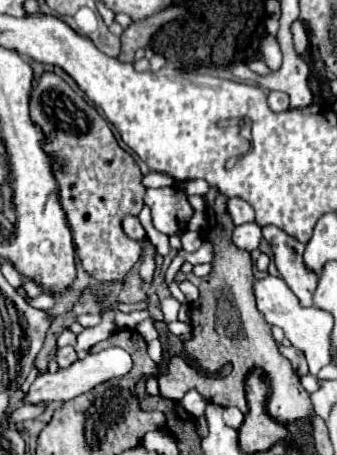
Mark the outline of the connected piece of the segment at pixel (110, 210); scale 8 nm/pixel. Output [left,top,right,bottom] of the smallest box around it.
[29,71,145,281]

